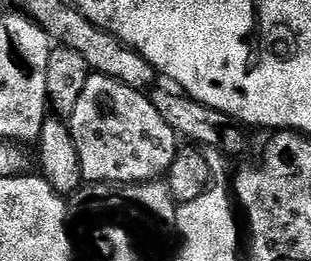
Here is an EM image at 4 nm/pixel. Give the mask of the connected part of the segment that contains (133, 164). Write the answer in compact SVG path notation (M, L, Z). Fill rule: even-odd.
M91 73L68 125L86 184L108 182L130 186L133 182L153 182L167 173L180 149L179 136L156 112L143 91L128 88L128 84L120 84L103 74Z

